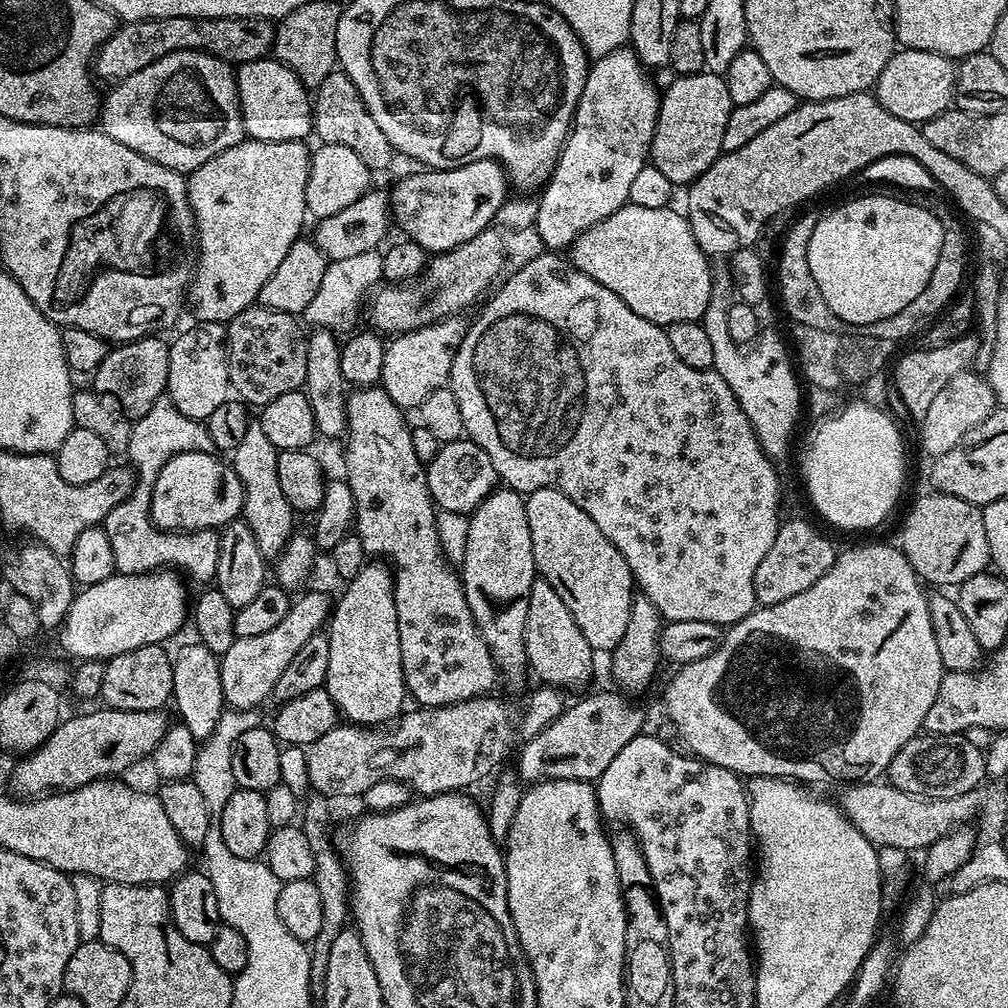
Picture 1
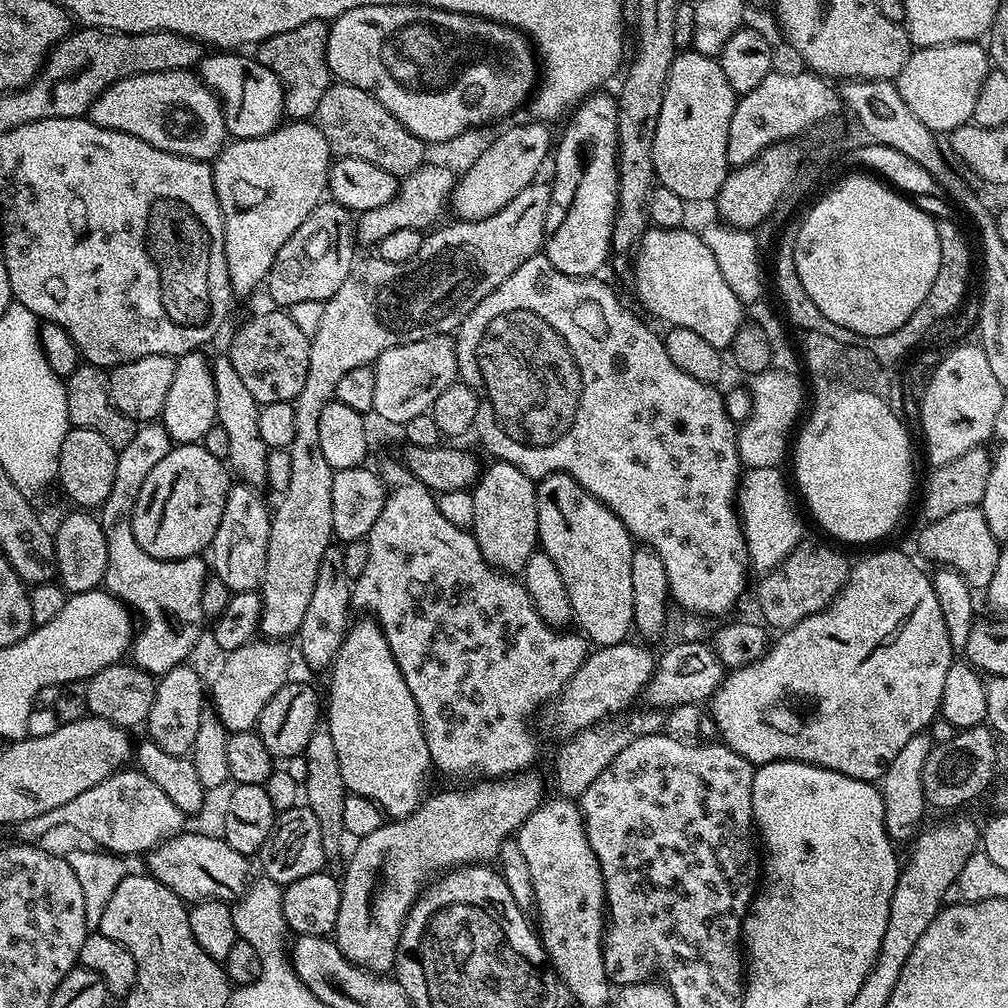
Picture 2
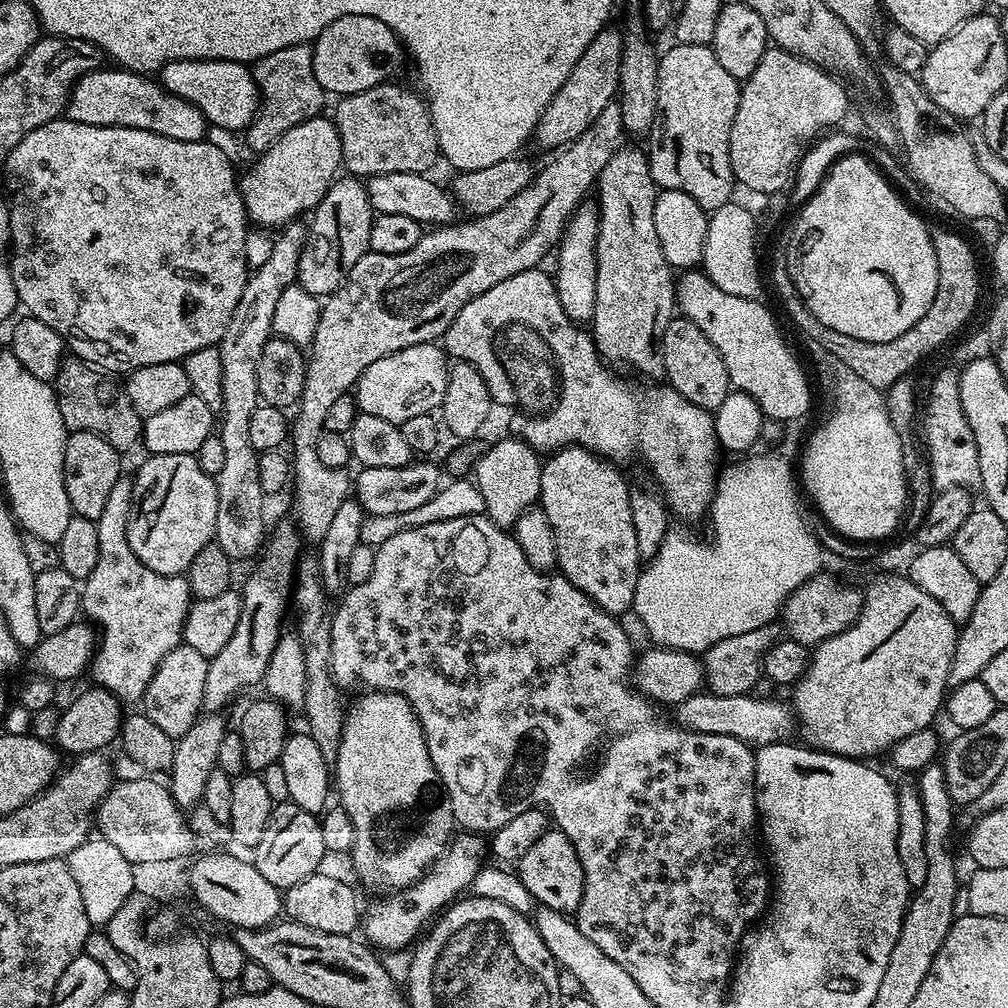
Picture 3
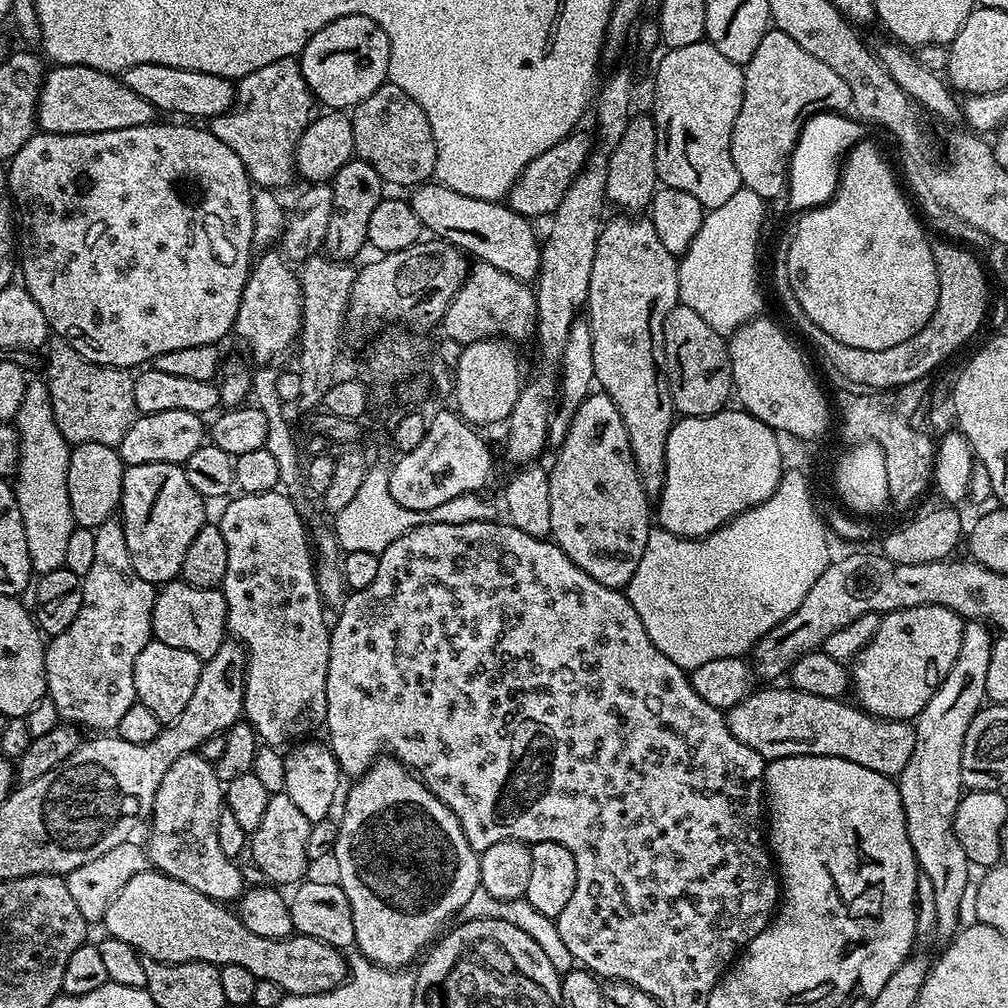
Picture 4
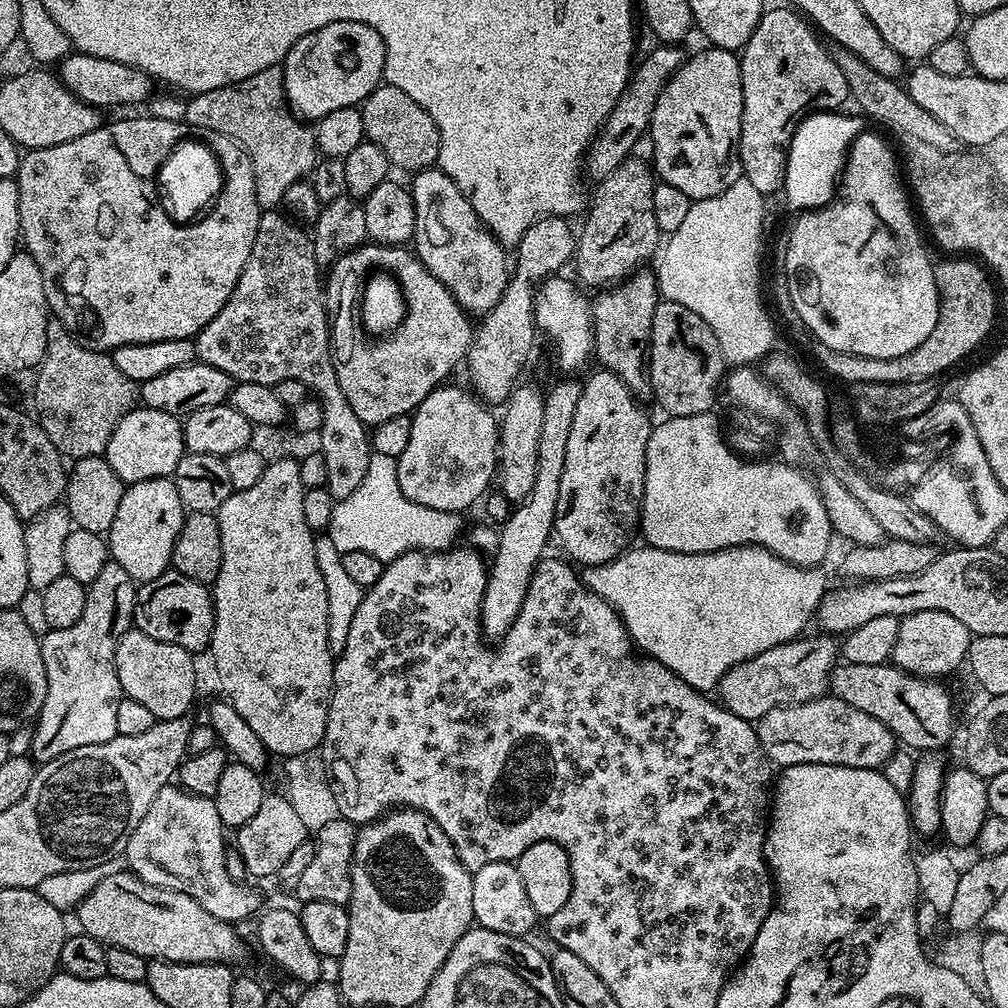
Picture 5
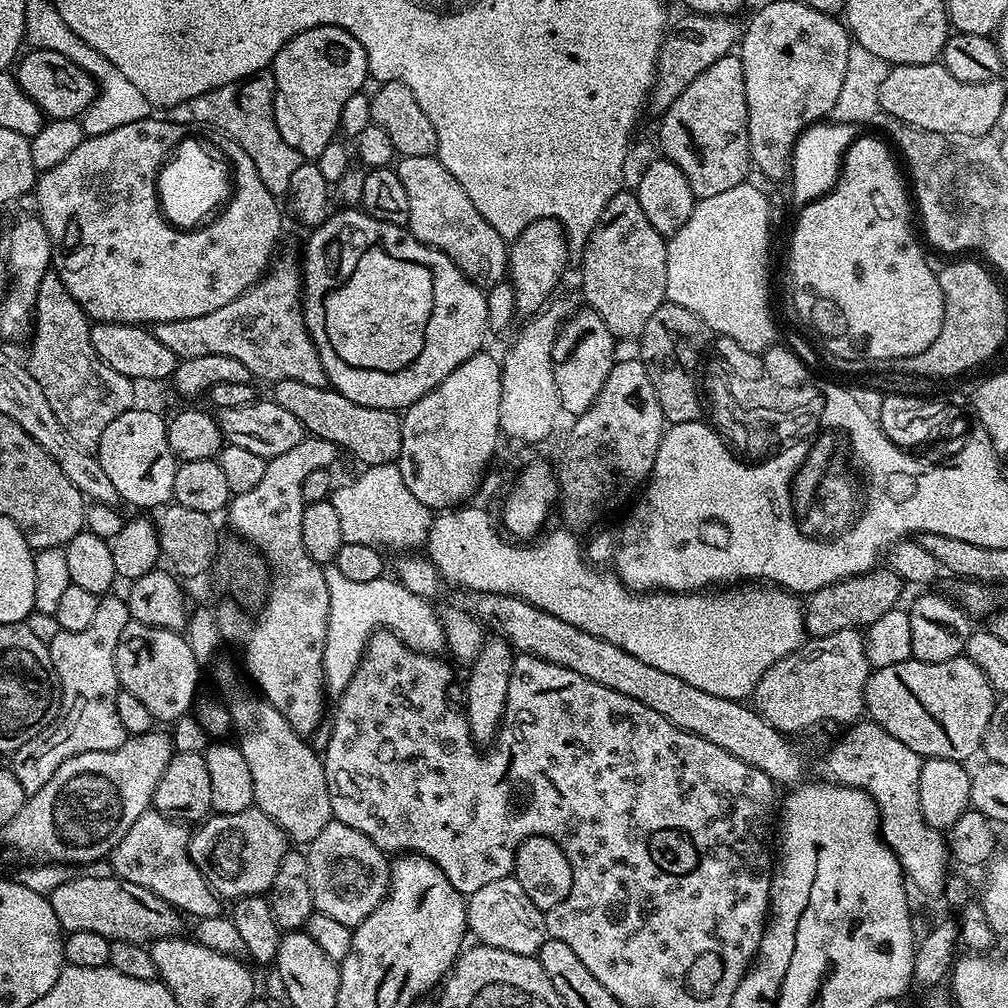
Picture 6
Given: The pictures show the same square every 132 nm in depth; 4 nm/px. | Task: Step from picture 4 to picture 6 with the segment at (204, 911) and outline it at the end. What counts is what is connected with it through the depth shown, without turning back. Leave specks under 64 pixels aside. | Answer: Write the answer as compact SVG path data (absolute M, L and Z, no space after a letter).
M81 874L78 879L58 886L50 899L65 933L90 930L90 934L102 934L102 938L110 941L125 940L148 946L154 940L180 936L182 932L182 916L174 905L146 890L146 886L134 886L134 882L126 882L115 874L102 878L86 878Z

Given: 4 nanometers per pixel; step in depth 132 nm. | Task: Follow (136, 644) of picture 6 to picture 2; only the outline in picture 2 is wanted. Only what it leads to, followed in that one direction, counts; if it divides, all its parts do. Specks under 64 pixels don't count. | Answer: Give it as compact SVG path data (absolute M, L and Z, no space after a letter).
M191 663L179 664L164 676L156 680L154 706L150 706L150 714L146 721L147 739L152 740L169 754L188 756L197 737L200 719L206 715L206 684L191 668Z

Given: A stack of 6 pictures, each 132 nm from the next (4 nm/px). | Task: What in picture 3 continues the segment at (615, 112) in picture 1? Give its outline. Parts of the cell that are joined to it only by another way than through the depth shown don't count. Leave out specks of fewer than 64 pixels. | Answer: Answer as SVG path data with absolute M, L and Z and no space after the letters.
M582 202L573 212L568 223L564 225L564 234L560 238L560 243L555 249L556 272L556 293L558 302L562 302L562 310L566 310L566 318L570 318L573 324L581 326L587 325L594 314L594 302L596 301L596 239L600 229L600 209L595 203Z

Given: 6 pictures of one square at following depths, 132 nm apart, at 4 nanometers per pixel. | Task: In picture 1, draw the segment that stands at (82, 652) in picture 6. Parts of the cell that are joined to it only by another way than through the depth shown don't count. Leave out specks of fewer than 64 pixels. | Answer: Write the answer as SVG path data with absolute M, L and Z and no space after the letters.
M167 398L154 402L154 406L150 406L150 410L146 410L146 414L135 417L132 433L130 434L130 446L126 456L127 459L132 459L130 464L136 474L136 484L132 488L131 494L113 510L110 510L110 514L106 516L102 525L110 541L110 546L113 547L116 572L119 575L133 576L134 573L148 573L165 568L177 568L189 581L194 580L202 582L201 584L208 584L215 579L218 555L221 554L221 535L215 529L194 532L166 532L159 530L151 518L152 487L162 470L162 466L166 466L166 462L170 462L170 458L174 458L183 452L212 451L212 439L208 433L207 423L194 418L186 418L186 414L182 414L182 410L178 410L178 406L174 406L171 400Z

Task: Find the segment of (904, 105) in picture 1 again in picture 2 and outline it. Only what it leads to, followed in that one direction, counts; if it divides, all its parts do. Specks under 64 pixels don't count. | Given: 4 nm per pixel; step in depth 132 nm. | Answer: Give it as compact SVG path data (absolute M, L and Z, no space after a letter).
M967 40L957 44L939 44L929 48L916 48L912 56L902 66L895 78L896 89L902 96L902 102L914 110L922 118L922 122L931 132L950 134L954 129L971 121L974 114L974 102L978 102L978 90L982 90L982 82L986 82L990 71L988 49L983 43Z

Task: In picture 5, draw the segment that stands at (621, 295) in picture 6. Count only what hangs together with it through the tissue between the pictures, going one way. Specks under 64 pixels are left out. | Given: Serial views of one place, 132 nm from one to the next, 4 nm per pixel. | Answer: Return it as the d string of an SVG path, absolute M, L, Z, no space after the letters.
M636 159L623 160L614 174L595 185L593 196L591 193L586 208L588 217L584 220L584 229L579 229L574 253L575 275L589 289L607 289L627 280L633 272L641 271L662 239L658 218L654 218L654 172L647 163L644 165Z

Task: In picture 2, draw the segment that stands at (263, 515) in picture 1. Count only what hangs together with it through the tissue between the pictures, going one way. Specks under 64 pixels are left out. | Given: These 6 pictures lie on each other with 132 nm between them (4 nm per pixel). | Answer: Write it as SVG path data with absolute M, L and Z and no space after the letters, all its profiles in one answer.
M220 354L217 360L211 361L210 367L216 395L216 422L218 427L226 430L226 439L230 442L227 467L235 475L237 472L240 475L237 477L245 484L267 485L266 458L270 449L266 446L266 442L262 442L262 434L258 431L258 414L262 406L254 398L254 394L246 390L238 370L234 370L234 364L228 360L227 355Z

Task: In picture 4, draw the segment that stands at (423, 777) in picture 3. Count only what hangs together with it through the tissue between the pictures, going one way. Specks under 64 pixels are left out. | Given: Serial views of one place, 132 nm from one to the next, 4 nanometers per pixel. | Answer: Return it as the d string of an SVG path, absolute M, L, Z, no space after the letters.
M377 759L376 763L371 764L363 776L353 784L356 785L347 789L345 813L338 821L338 838L332 851L334 861L336 860L335 879L346 894L346 898L350 898L350 910L354 910L354 938L359 955L365 956L373 964L382 965L383 968L400 970L408 966L412 959L415 961L441 935L442 929L449 923L447 920L451 916L455 917L462 910L462 906L466 906L470 894L474 894L474 890L480 887L480 857L470 846L466 834L462 834L458 818L454 818L451 810L425 786L423 780L415 772L405 768L399 760Z

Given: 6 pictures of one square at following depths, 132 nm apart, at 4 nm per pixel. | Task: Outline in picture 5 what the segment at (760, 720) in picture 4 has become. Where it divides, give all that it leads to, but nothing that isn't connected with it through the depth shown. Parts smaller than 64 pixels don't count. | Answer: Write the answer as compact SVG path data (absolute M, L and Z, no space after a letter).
M830 694L790 707L776 707L757 721L755 729L763 752L780 768L820 764L878 770L898 746L896 737L884 723Z

